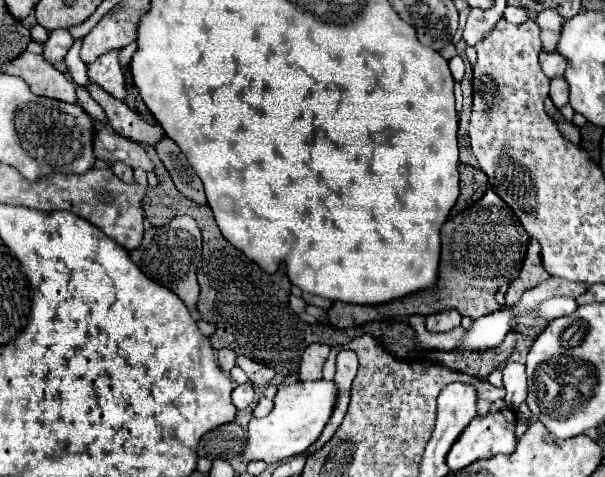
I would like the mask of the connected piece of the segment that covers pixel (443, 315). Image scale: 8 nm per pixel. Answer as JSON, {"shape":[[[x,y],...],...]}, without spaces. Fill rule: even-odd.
{"shape":[[[456,309],[450,311],[438,311],[426,317],[426,329],[430,333],[442,333],[442,331],[452,331],[454,327],[460,325],[460,313]]]}

